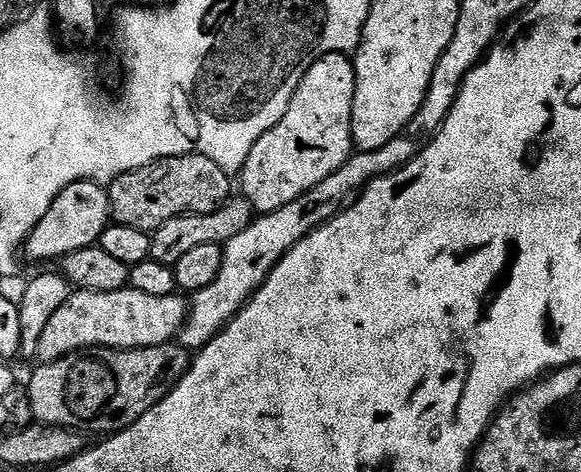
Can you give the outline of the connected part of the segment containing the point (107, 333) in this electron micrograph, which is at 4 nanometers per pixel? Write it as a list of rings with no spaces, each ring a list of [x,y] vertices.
[[[133,288],[117,291],[72,292],[64,305],[57,307],[39,340],[38,360],[56,361],[81,349],[140,349],[174,342],[187,322],[188,302],[182,296],[144,295]]]

